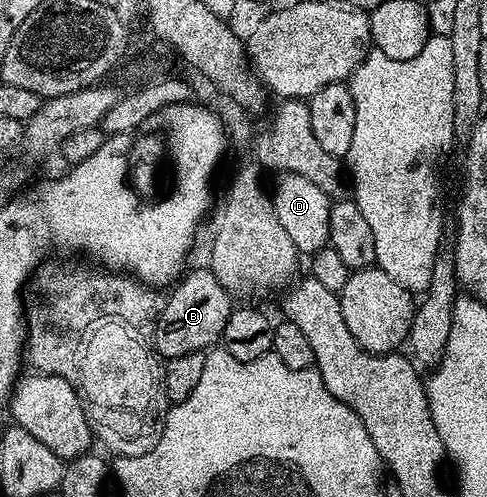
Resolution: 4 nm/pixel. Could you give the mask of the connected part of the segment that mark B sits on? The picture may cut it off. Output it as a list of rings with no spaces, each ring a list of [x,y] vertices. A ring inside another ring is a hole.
[[[209,267],[190,272],[191,269],[170,289],[171,297],[162,301],[153,324],[153,347],[167,360],[194,352],[206,353],[216,347],[223,339],[225,322],[229,322],[233,307],[232,294],[221,286]]]

